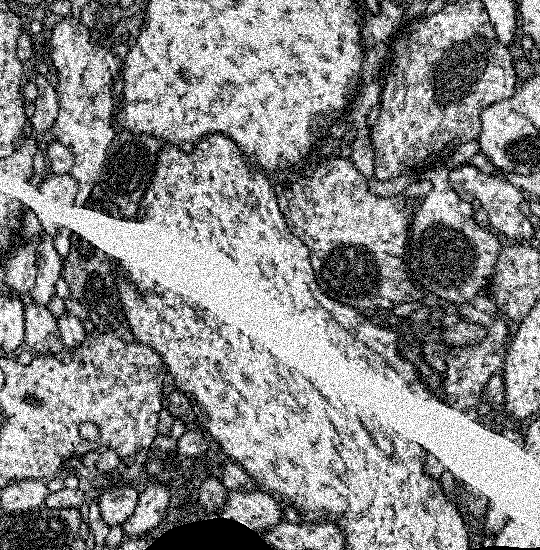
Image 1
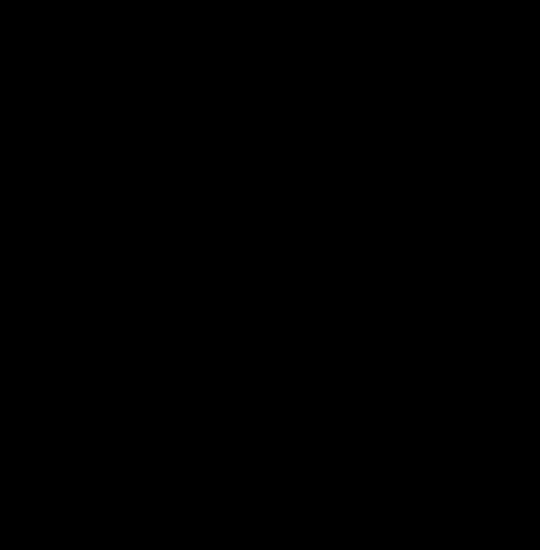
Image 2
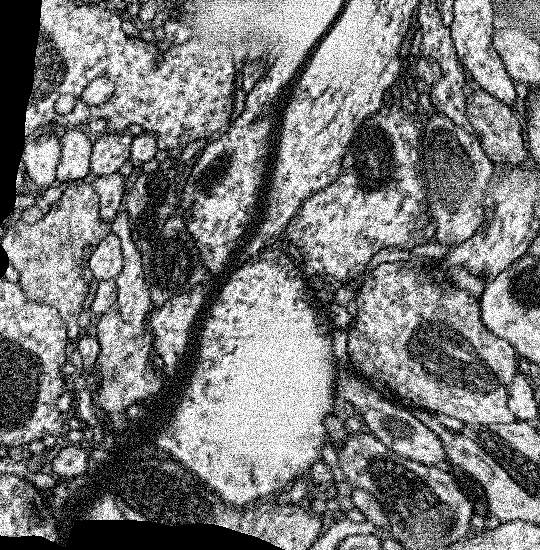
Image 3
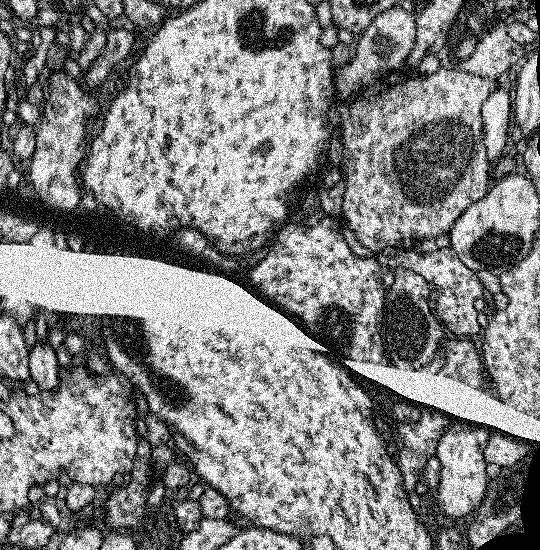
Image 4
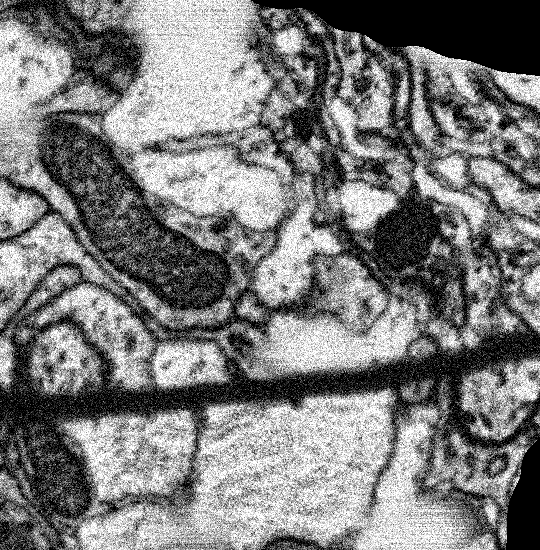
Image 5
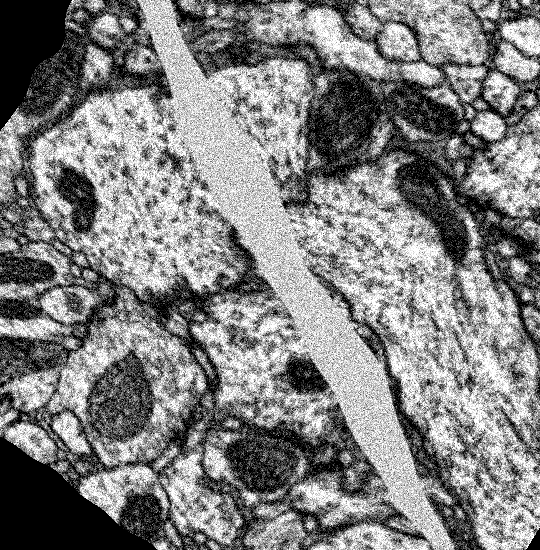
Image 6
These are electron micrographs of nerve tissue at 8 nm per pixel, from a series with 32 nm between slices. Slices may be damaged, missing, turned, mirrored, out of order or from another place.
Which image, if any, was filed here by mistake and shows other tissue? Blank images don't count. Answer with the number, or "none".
5

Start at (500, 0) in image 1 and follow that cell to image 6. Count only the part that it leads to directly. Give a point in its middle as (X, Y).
(71, 432)

